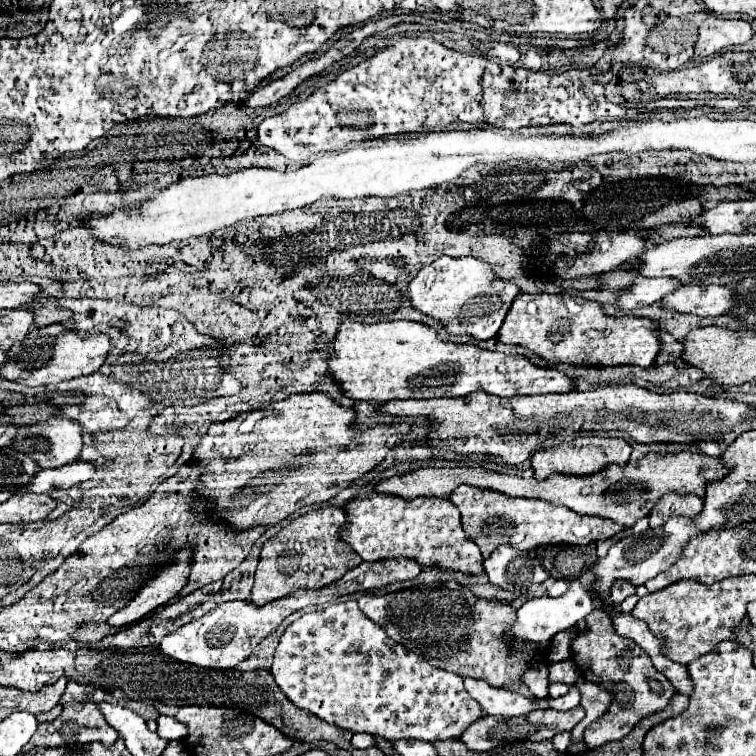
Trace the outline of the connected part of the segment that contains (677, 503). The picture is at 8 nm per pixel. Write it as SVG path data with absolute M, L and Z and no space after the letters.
M663 494L663 498L659 498L649 514L649 526L663 526L669 516L695 516L701 508L703 500L695 494Z

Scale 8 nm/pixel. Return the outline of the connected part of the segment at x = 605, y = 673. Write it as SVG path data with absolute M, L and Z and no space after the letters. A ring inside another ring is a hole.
M595 608L585 618L585 628L573 640L571 652L579 668L579 674L589 682L597 682L605 686L613 698L609 710L591 726L585 728L583 738L589 748L599 748L605 742L625 738L639 720L643 720L647 714L663 710L671 700L671 696L675 694L675 688L661 672L655 670L647 652L639 648L635 642L631 642L629 638L619 636L611 626L607 614L603 614L603 610L599 608Z

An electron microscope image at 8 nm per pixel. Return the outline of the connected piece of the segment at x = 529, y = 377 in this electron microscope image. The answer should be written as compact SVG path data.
M345 320L339 326L333 344L329 346L329 372L341 384L341 390L349 398L369 400L369 402L389 402L389 400L407 400L407 398L443 398L443 396L455 398L479 390L495 396L529 396L529 394L575 390L575 378L559 372L557 368L535 366L529 358L519 354L511 356L503 352L483 350L475 344L455 344L443 340L435 328L413 320L379 322L379 324L361 324L361 322Z

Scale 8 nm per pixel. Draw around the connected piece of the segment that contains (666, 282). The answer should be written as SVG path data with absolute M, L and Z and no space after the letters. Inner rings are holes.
M639 276L631 288L621 290L621 298L619 298L617 306L625 308L625 310L643 308L643 306L655 304L655 302L661 302L667 294L671 294L679 286L681 286L681 282L677 278L643 278L643 276Z

